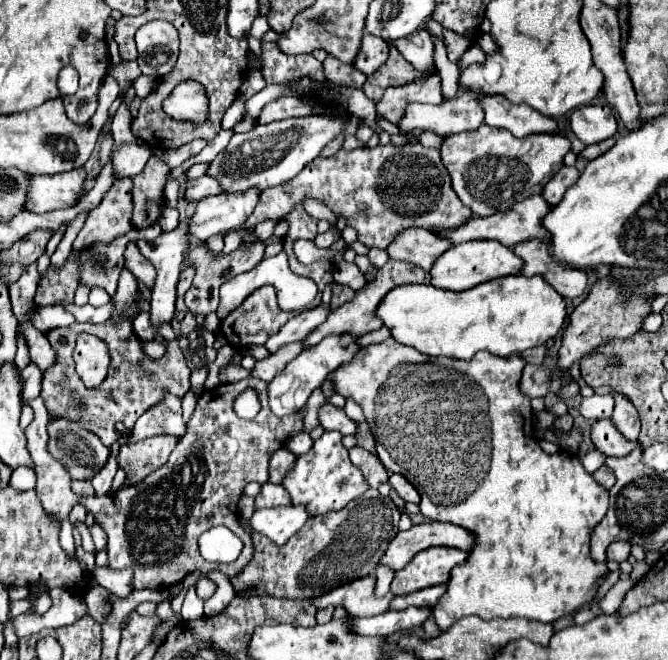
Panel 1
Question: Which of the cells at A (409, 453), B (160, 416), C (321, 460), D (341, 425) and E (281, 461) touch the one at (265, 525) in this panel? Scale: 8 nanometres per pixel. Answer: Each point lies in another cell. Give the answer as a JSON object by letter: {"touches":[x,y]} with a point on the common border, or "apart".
{"A":"apart","B":"apart","C":{"touches":[303,506]},"D":"apart","E":"apart"}

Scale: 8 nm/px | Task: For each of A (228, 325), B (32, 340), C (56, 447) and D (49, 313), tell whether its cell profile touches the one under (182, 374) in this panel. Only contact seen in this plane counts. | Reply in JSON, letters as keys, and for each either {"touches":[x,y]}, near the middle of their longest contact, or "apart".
{"A":"apart","B":{"touches":[54,351]},"C":{"touches":[85,428]},"D":{"touches":[60,326]}}

